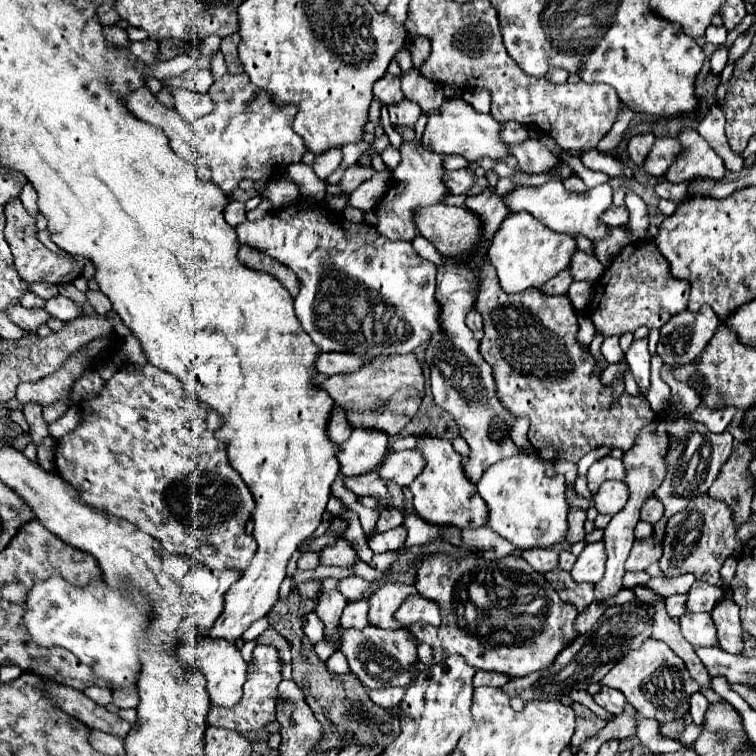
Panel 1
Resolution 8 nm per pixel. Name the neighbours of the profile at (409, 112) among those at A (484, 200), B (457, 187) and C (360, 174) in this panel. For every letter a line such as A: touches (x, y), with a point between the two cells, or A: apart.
A: apart
B: apart
C: apart

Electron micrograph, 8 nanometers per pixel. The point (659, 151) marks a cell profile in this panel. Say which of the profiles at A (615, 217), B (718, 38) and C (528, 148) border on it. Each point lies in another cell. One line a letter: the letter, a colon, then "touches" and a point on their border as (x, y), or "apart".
A: apart
B: apart
C: apart

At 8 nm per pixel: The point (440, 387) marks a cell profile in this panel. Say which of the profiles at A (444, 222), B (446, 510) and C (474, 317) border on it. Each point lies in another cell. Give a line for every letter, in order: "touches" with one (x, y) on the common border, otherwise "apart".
A: touches (458, 257)
B: touches (467, 475)
C: touches (468, 326)

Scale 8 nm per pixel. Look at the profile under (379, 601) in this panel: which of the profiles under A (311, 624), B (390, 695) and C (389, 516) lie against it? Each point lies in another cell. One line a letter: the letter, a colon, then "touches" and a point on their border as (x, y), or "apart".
A: apart
B: apart
C: apart

